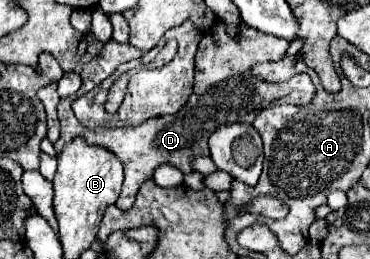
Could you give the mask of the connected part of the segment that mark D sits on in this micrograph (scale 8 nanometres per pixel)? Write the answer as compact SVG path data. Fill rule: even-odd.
M219 24L213 32L205 34L201 44L199 44L197 58L195 58L193 94L189 96L189 102L183 106L183 110L175 118L173 116L151 118L137 128L127 126L127 128L115 128L115 130L107 130L107 128L87 130L75 120L75 114L71 110L71 102L89 92L91 88L99 86L99 82L103 82L107 76L111 76L113 70L121 62L135 60L135 58L143 56L137 48L131 48L129 44L119 44L115 40L109 40L103 46L101 56L95 56L91 62L83 64L83 68L81 68L83 86L73 96L63 98L57 106L59 122L61 122L61 136L55 142L55 152L61 154L63 146L69 144L71 140L75 140L77 136L81 136L87 144L103 146L109 152L113 152L119 158L119 162L123 164L123 170L125 170L123 190L121 190L121 198L117 200L117 206L119 206L119 210L129 210L135 202L139 186L145 180L153 178L155 168L159 168L161 164L171 164L171 166L179 168L183 174L187 174L187 172L191 172L189 156L209 156L207 140L209 140L211 132L215 130L215 126L219 126L219 122L229 120L229 122L251 124L255 120L255 116L259 114L259 110L273 104L273 102L275 104L305 106L313 100L315 88L313 88L311 78L307 74L295 74L293 78L289 78L285 82L271 82L273 88L271 88L269 82L261 82L255 76L251 76L251 64L279 60L279 58L283 58L287 48L289 48L287 40L275 38L271 34L263 34L263 32L259 32L259 30L255 30L247 24L241 24L239 38L233 40L233 38L227 36L225 26ZM275 90L277 90L277 94L281 94L279 100L277 100Z

